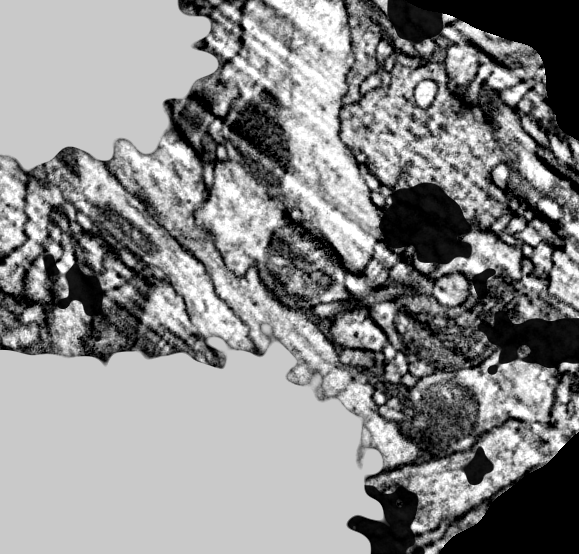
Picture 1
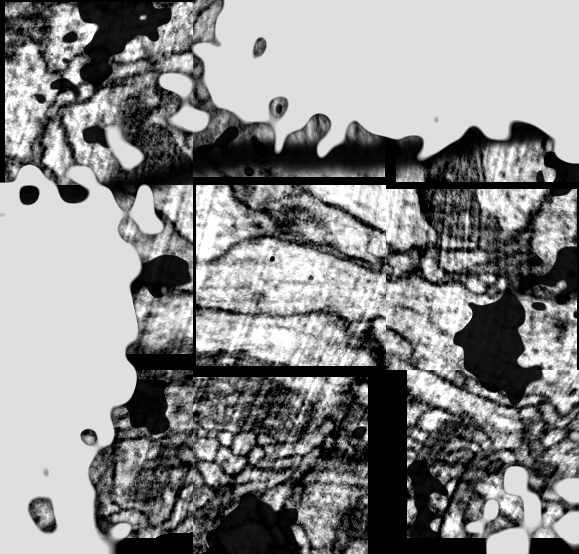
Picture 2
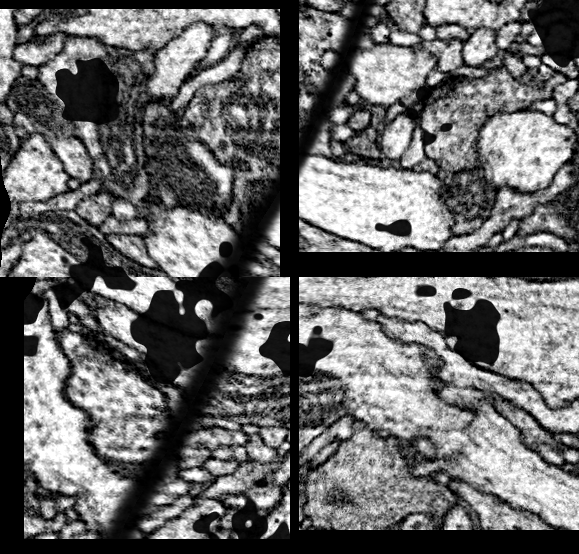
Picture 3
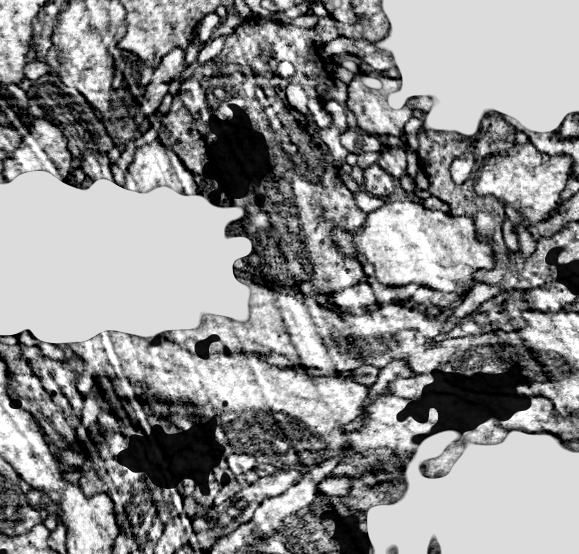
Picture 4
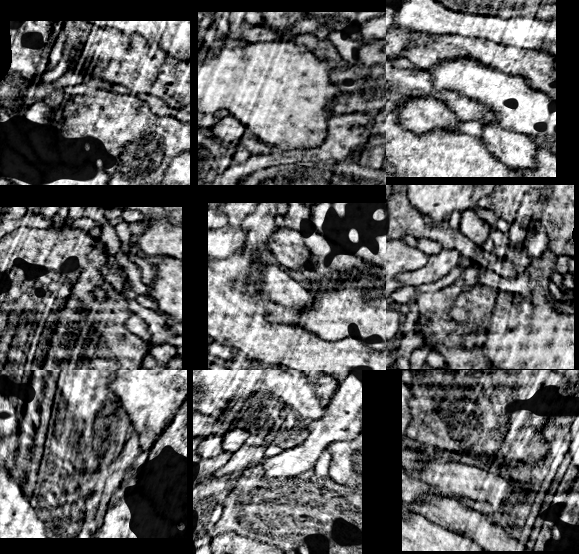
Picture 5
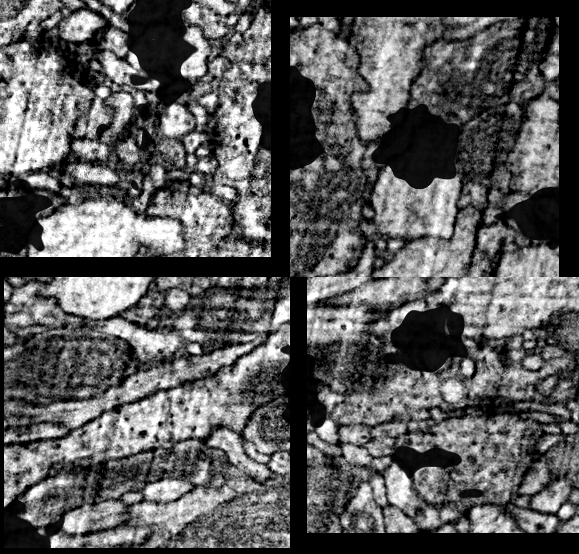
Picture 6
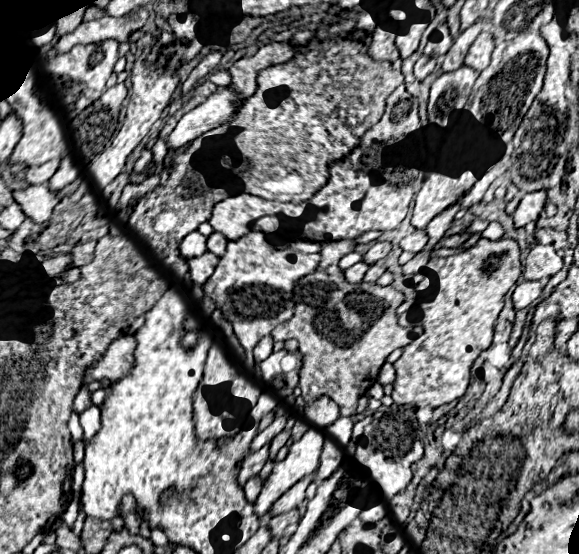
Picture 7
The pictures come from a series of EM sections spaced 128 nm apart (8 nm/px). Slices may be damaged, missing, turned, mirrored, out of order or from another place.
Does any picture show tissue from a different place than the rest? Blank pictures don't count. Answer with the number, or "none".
7

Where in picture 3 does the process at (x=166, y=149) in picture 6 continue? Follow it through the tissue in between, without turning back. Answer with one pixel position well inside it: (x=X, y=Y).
(x=366, y=144)

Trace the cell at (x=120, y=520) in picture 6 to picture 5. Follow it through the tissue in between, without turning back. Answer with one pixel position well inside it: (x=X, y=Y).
(x=517, y=150)

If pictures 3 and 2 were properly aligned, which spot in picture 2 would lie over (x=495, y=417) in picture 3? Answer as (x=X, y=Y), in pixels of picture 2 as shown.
(x=502, y=431)

